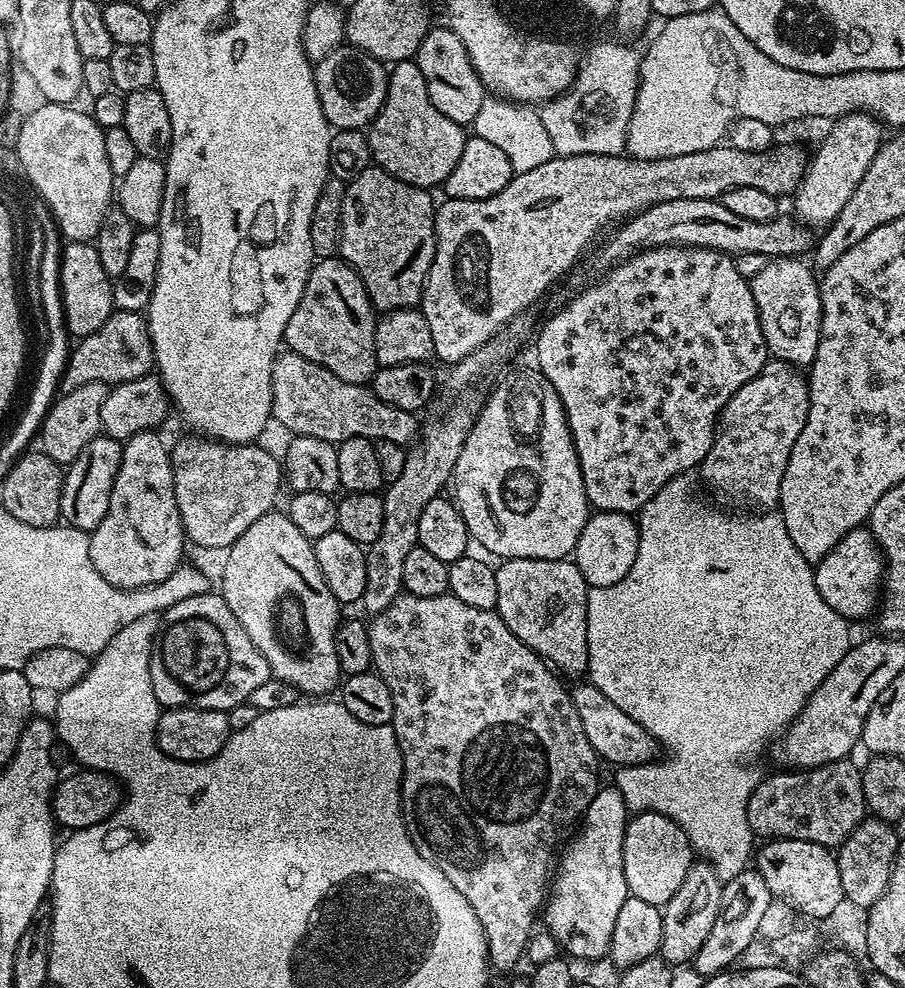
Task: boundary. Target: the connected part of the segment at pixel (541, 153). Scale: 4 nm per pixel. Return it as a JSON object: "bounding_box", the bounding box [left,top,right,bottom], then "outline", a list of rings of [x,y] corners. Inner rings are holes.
{"bounding_box":[472,94,556,173],"outline":[[[495,94],[484,98],[472,123],[472,130],[476,136],[498,146],[498,150],[506,154],[513,173],[534,170],[534,166],[542,166],[542,162],[550,162],[556,155],[550,134],[547,133],[546,126],[542,125],[539,111],[531,105],[518,104]]]}

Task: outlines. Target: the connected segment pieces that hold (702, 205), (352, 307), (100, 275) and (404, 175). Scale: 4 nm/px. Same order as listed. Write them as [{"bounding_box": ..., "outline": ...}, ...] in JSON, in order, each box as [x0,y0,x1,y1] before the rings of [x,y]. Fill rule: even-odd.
[{"bounding_box":[596,200,809,270],"outline":[[[671,200],[661,204],[650,204],[642,212],[625,219],[620,229],[604,244],[604,249],[596,256],[600,270],[607,270],[614,264],[627,260],[634,252],[645,248],[667,248],[683,246],[685,248],[713,248],[729,254],[762,254],[769,258],[792,256],[808,244],[809,229],[799,219],[791,215],[777,215],[775,220],[751,220],[742,218],[726,210],[719,200]]]},{"bounding_box":[284,258,378,385],"outline":[[[320,258],[313,263],[298,310],[286,322],[284,344],[302,358],[330,370],[342,382],[367,385],[378,367],[374,354],[377,319],[360,275],[342,259]]]},{"bounding_box":[59,242,114,338],"outline":[[[68,242],[63,245],[59,280],[67,331],[76,338],[94,334],[94,330],[98,330],[98,326],[102,326],[102,322],[106,322],[106,318],[110,318],[114,311],[112,280],[106,270],[102,270],[95,243]]]},{"bounding_box":[366,59,466,190],"outline":[[[415,59],[399,60],[397,64],[391,65],[388,74],[388,93],[384,99],[384,105],[381,106],[378,115],[372,119],[372,123],[366,132],[368,145],[372,151],[372,159],[375,167],[382,169],[383,172],[390,173],[394,178],[398,178],[402,182],[406,182],[415,188],[427,188],[436,190],[443,185],[446,178],[450,178],[450,170],[454,170],[454,166],[458,166],[458,158],[462,158],[462,146],[466,139],[465,125],[454,122],[450,118],[446,118],[446,114],[442,114],[442,110],[438,110],[438,106],[434,106],[434,102],[430,102],[430,94],[426,94],[426,82],[422,78],[422,70],[418,70]]]}]

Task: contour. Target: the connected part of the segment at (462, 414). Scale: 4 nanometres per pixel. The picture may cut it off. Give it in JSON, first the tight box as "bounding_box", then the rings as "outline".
{"bounding_box":[362,404,473,614],"outline":[[[460,404],[445,416],[430,421],[425,428],[423,425],[418,432],[418,443],[408,452],[408,461],[402,474],[398,474],[398,478],[391,480],[383,489],[382,534],[366,548],[368,561],[362,607],[368,614],[386,610],[386,606],[390,606],[390,602],[394,602],[394,598],[401,595],[404,587],[402,569],[406,566],[406,554],[410,554],[410,550],[418,546],[418,518],[422,518],[422,506],[426,506],[430,498],[441,495],[451,481],[458,454],[462,454],[462,446],[470,434],[473,419],[473,409]]]}

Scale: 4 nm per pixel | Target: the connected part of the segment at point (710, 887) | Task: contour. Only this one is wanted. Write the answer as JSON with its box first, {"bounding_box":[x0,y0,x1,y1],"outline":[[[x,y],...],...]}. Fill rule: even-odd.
{"bounding_box":[659,862,724,966],"outline":[[[696,862],[682,880],[682,886],[674,892],[674,898],[662,906],[662,942],[659,957],[670,966],[695,961],[698,950],[702,950],[702,942],[710,938],[710,929],[714,926],[714,918],[718,918],[718,910],[722,902],[724,884],[720,876],[711,868],[711,863]]]}

